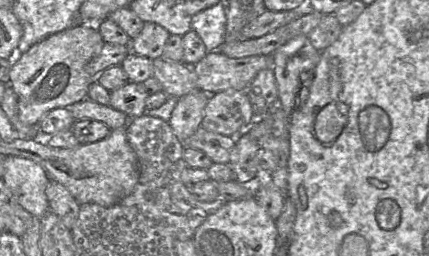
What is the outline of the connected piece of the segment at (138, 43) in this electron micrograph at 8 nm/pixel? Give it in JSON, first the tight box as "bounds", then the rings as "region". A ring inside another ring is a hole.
{"bounds":[130,22,169,60],"region":[[[144,22],[139,35],[130,39],[131,52],[151,60],[161,57],[169,36],[169,32],[159,24]]]}

